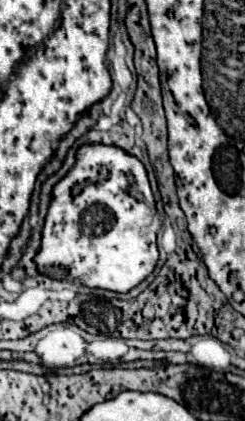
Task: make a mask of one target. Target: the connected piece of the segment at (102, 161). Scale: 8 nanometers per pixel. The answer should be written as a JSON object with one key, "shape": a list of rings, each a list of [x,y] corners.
{"shape":[[[83,145],[77,149],[75,163],[69,173],[51,191],[41,231],[41,247],[33,263],[41,275],[49,275],[53,279],[79,279],[87,287],[127,293],[154,271],[159,259],[156,239],[161,225],[143,163],[115,145]]]}

